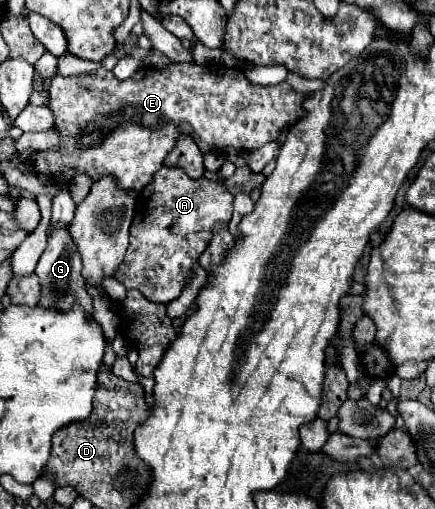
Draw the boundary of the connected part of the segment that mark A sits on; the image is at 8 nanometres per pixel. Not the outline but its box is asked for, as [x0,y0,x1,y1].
[115,167,233,303]

